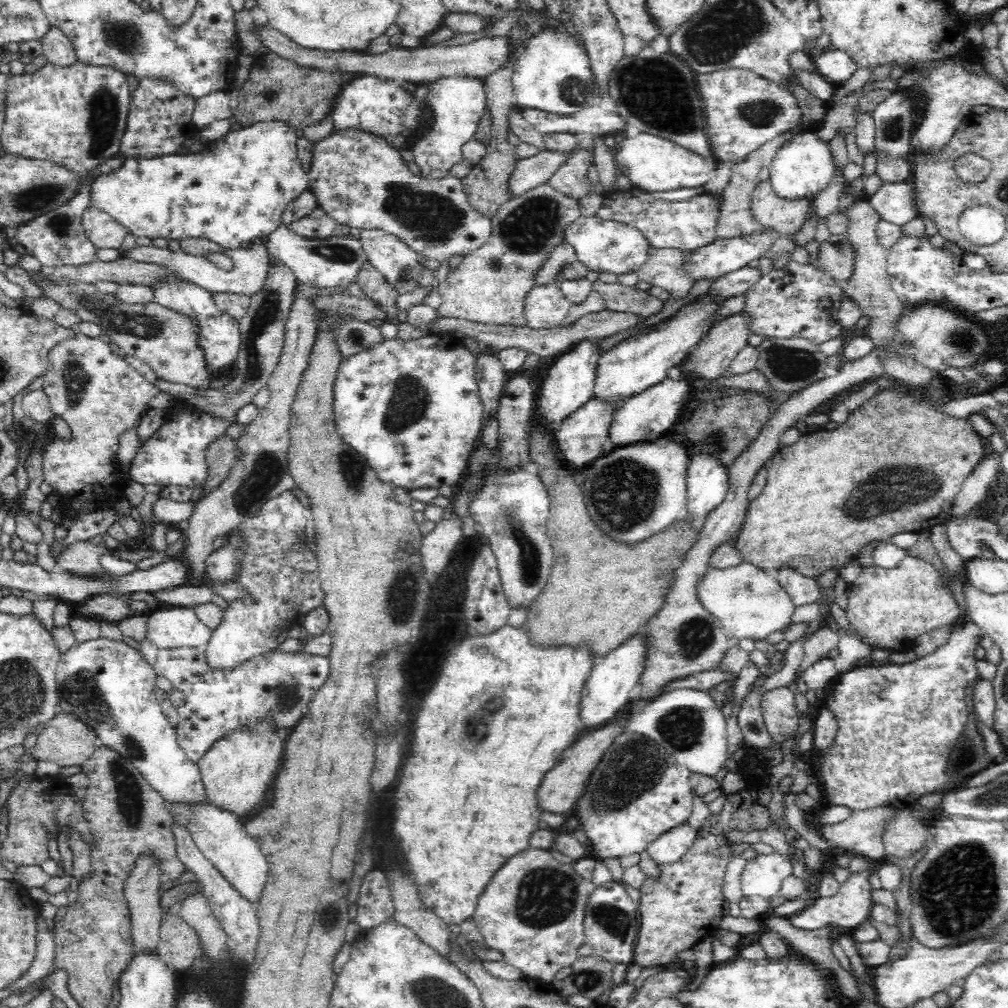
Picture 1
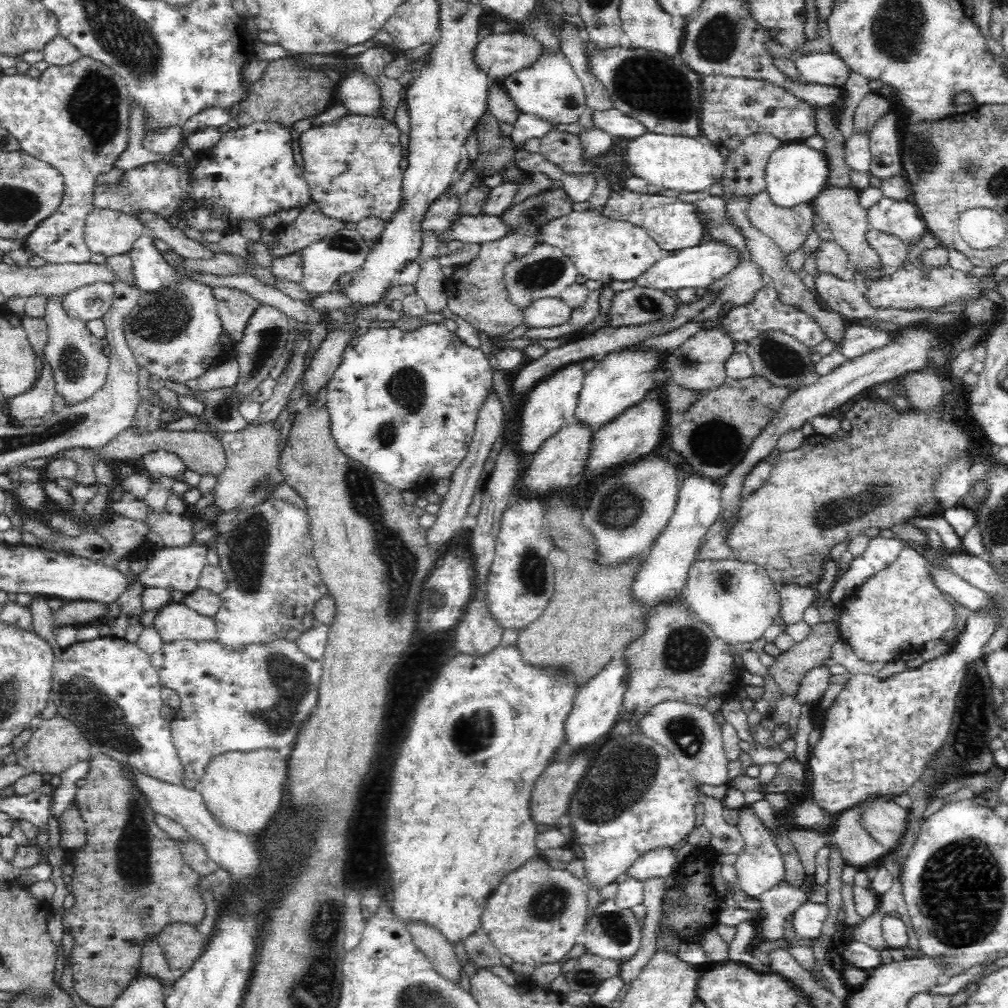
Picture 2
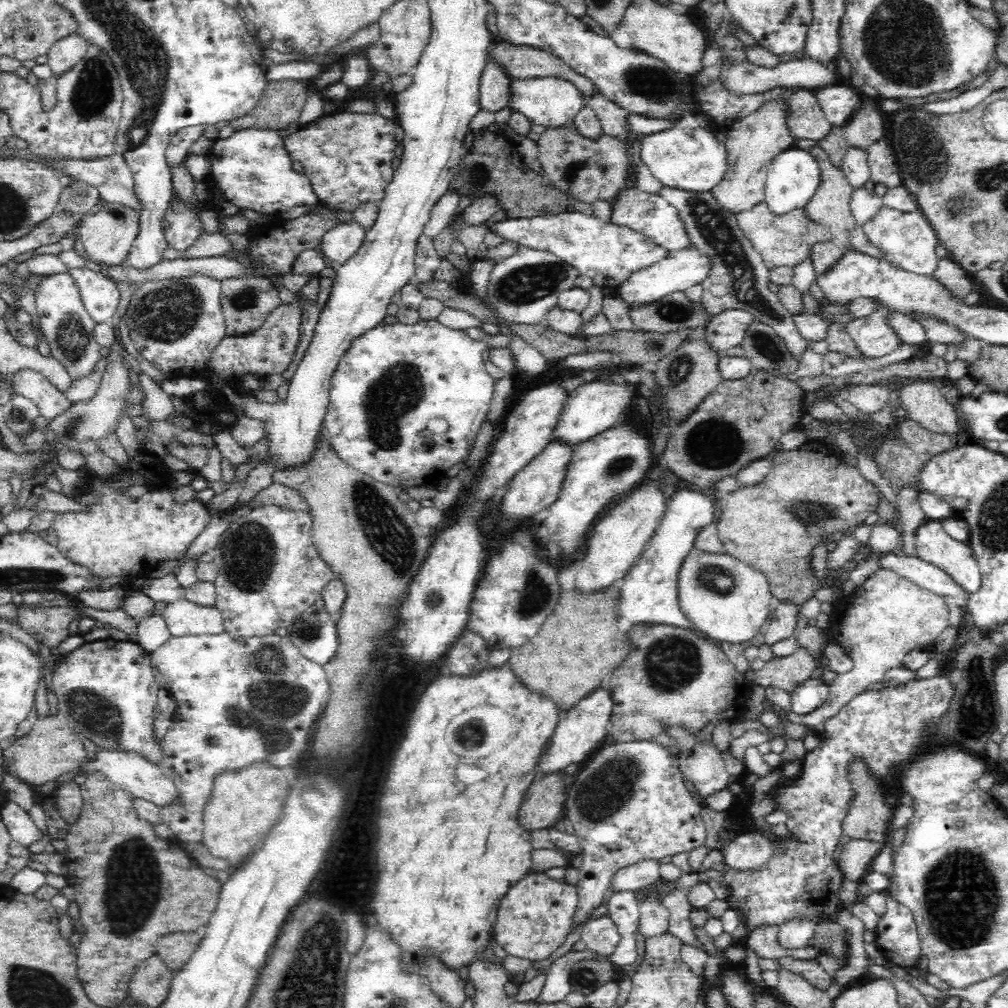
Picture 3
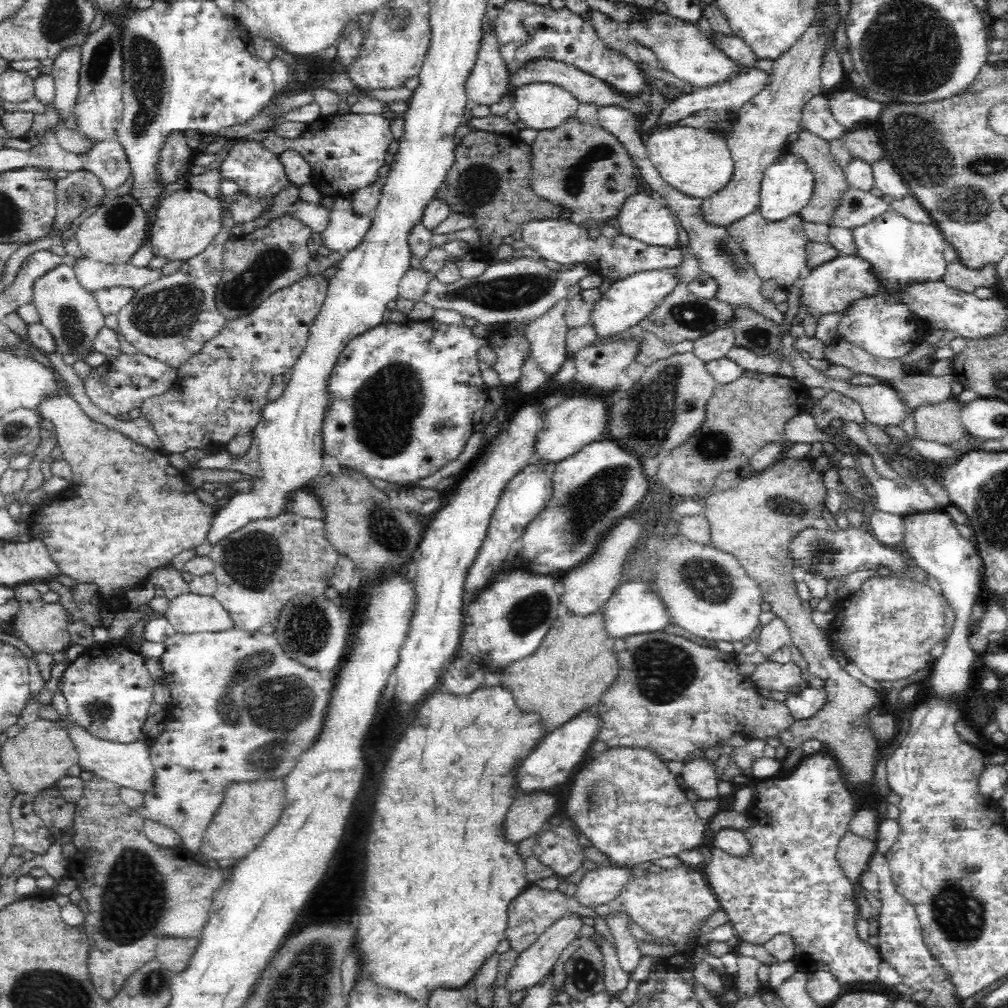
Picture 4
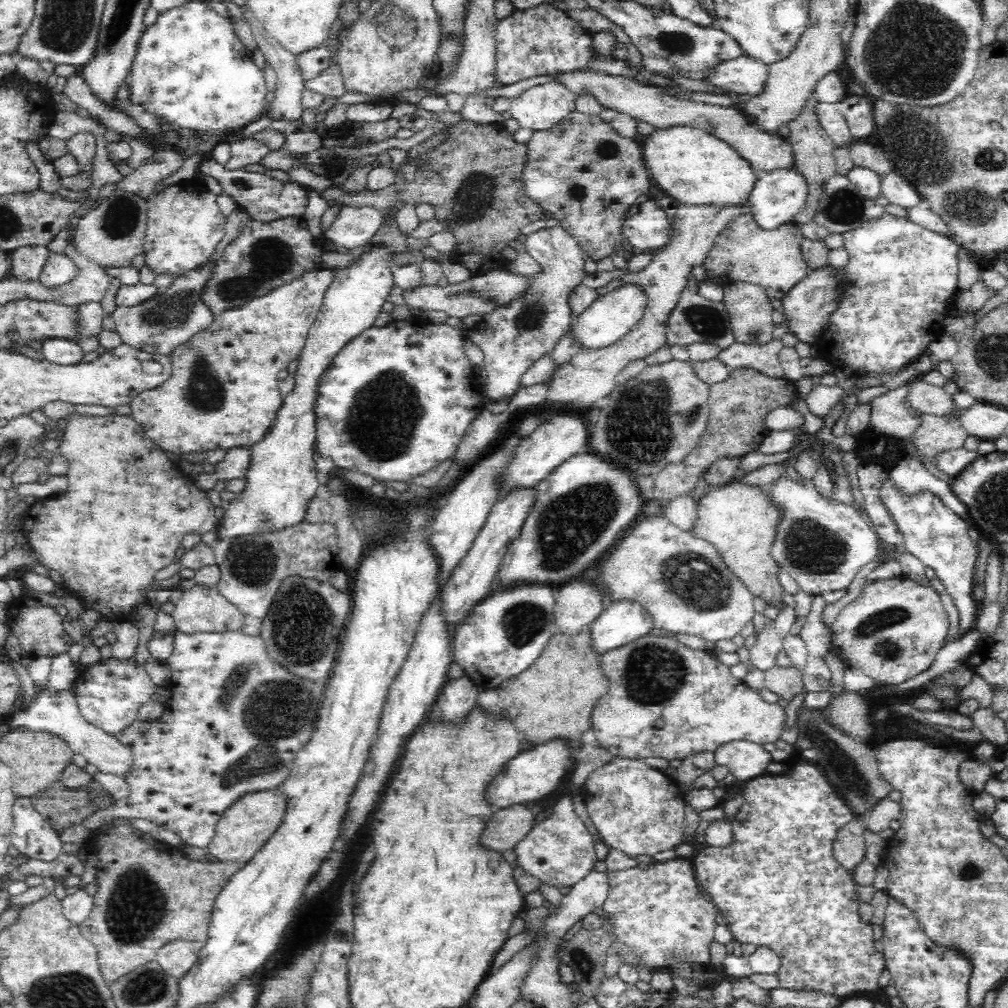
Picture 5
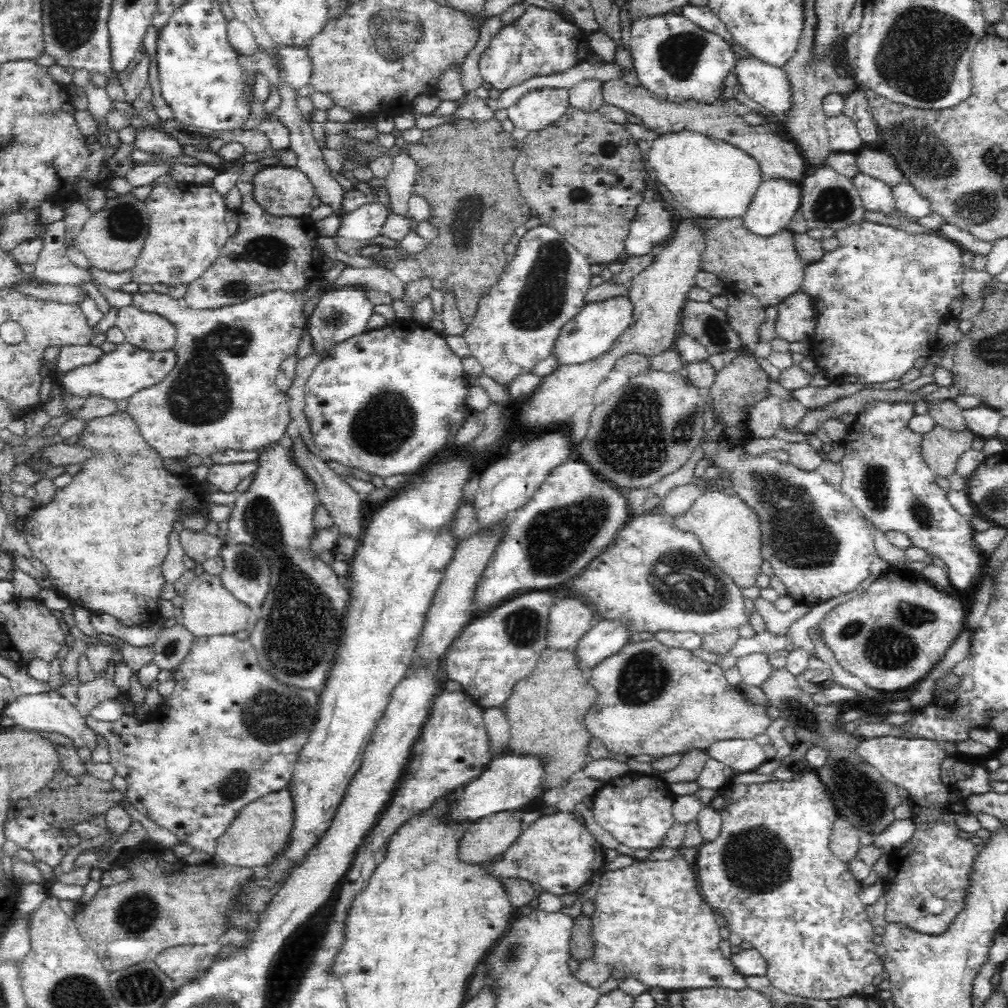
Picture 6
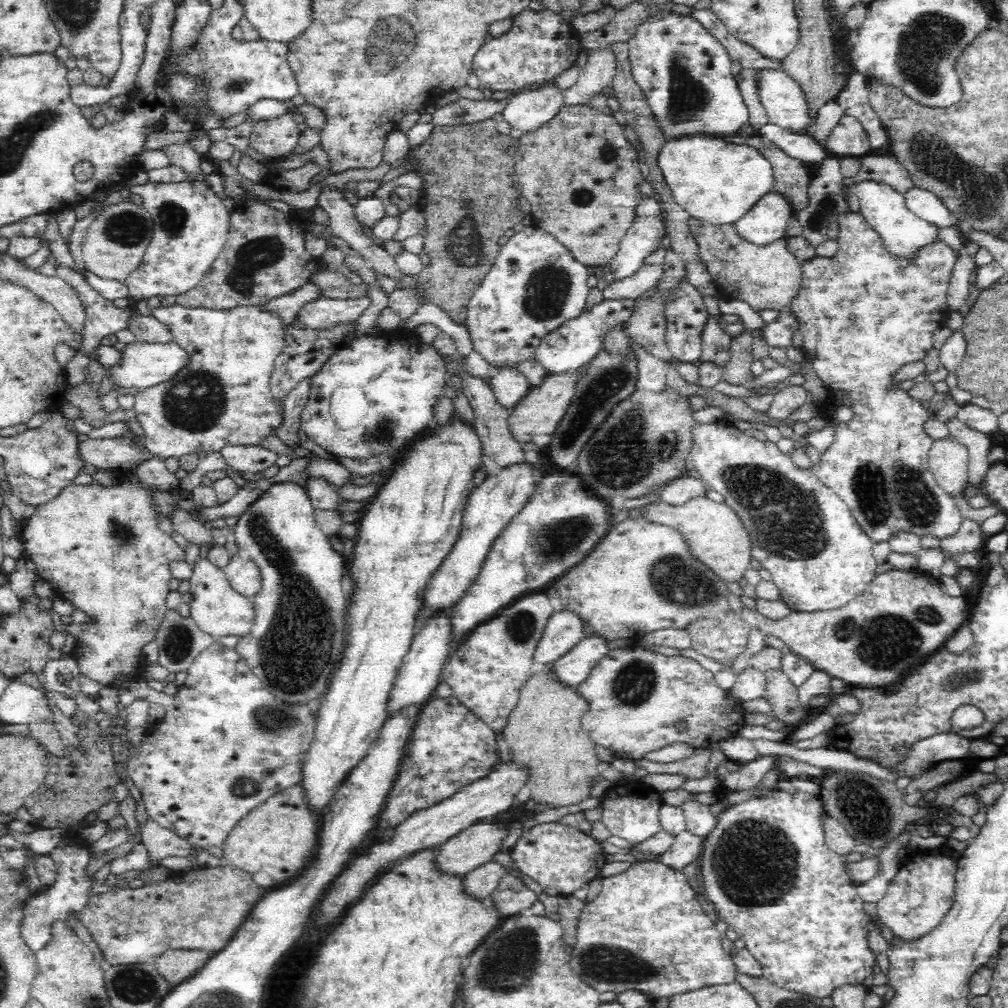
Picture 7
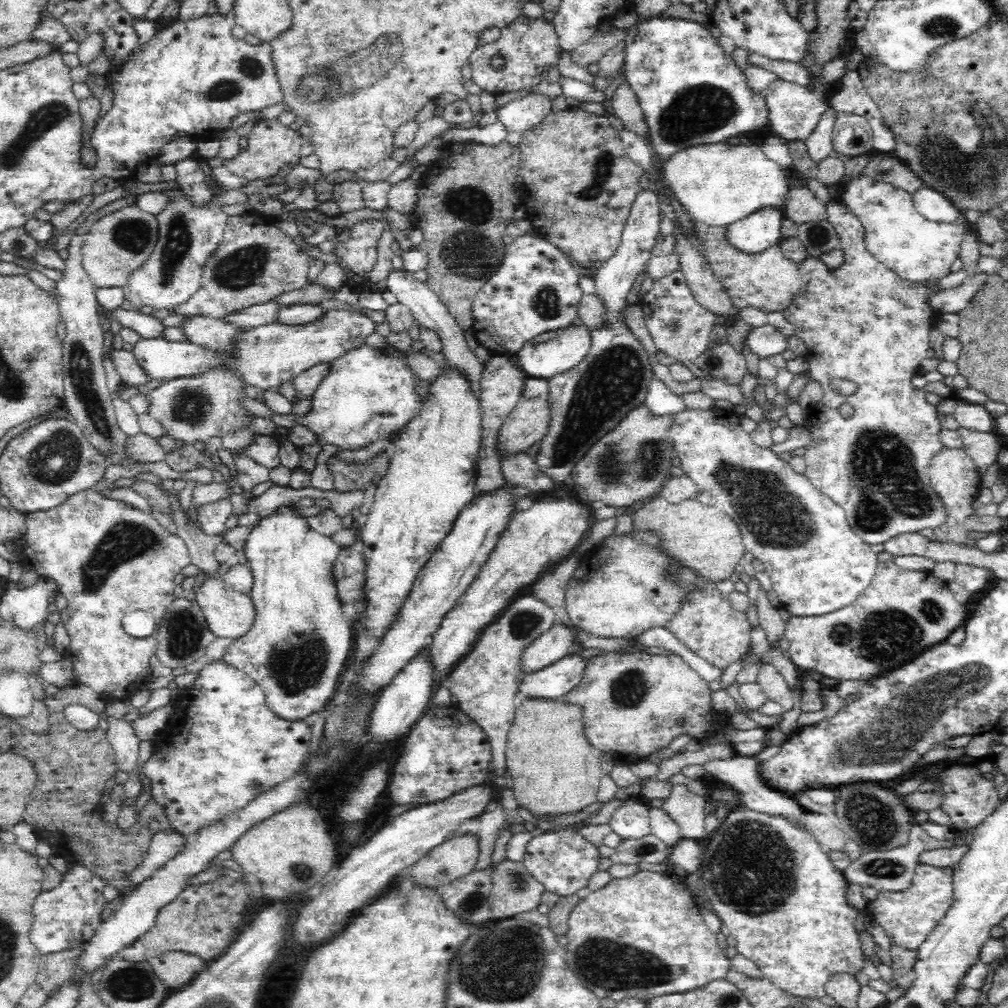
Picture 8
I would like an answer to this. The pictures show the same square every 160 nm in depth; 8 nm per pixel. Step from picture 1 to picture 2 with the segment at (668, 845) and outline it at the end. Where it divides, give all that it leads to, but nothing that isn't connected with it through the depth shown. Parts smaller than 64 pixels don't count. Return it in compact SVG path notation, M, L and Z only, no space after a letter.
M662 848L643 854L626 871L628 878L638 882L646 882L650 878L666 878L673 874L673 864L676 861L674 848Z

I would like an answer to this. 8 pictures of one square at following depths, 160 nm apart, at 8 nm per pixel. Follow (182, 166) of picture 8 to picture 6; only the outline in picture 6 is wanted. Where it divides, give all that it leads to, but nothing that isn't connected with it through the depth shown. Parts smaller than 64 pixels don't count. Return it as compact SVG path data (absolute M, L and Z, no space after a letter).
M145 125L143 129L140 129L136 133L133 143L143 151L164 156L166 158L165 164L168 166L173 164L174 158L186 156L184 154L184 144L180 144L178 139L158 129L149 129Z

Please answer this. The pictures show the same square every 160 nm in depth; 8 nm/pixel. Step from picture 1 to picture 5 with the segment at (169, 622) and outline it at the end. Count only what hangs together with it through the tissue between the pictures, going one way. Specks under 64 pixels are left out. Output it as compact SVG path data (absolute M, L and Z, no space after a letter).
M194 585L190 590L184 591L175 609L172 612L175 630L184 633L200 632L200 633L218 633L222 631L238 632L244 626L245 614L238 609L234 603L230 603L224 598L214 586Z

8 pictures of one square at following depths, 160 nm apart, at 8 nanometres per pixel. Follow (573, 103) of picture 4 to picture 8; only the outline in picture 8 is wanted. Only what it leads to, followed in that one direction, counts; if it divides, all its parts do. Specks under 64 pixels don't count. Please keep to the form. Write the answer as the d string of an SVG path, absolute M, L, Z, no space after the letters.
M531 92L529 95L508 102L497 110L497 120L507 132L525 133L535 127L551 112L552 99Z

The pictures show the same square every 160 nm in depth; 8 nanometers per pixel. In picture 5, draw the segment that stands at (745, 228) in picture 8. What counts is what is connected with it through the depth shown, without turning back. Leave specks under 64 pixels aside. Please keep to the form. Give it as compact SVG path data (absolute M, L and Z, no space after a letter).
M795 168L776 169L759 176L747 201L750 206L750 214L754 217L754 223L761 230L766 231L793 223L795 216L806 204L809 196L807 188L805 178Z

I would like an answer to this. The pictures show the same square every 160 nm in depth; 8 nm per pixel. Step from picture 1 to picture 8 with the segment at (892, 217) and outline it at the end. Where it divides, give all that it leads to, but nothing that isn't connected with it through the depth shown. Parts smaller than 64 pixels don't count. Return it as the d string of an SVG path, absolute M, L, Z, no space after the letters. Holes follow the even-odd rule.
M827 202L828 221L832 223L836 229L841 243L841 249L845 255L845 262L840 269L830 270L819 259L808 258L800 263L799 273L801 274L802 286L790 306L783 311L783 315L787 322L794 327L794 335L803 340L807 346L807 352L804 356L809 364L809 378L820 385L823 390L823 397L819 400L817 406L809 411L807 421L805 423L806 430L810 432L810 442L804 446L803 460L805 461L805 476L811 482L820 494L830 498L834 504L837 504L844 510L847 523L851 526L854 534L857 534L866 544L882 544L886 539L900 536L900 534L917 533L924 528L937 527L945 519L945 510L943 510L942 501L935 493L934 487L929 481L927 470L929 469L929 462L938 454L944 446L940 440L940 420L938 420L938 410L936 405L932 405L926 401L926 391L918 389L912 385L912 378L917 375L922 360L926 358L926 352L929 347L929 333L935 326L938 315L929 306L927 306L927 296L933 290L931 284L936 280L928 280L927 282L906 282L899 280L891 270L886 269L884 265L876 261L864 245L863 234L864 229L860 225L860 221L846 209L846 206L838 204L838 202ZM832 378L842 378L851 380L858 386L853 395L840 395L834 392L830 387L830 380ZM842 404L850 404L854 408L851 417L844 418L838 411Z

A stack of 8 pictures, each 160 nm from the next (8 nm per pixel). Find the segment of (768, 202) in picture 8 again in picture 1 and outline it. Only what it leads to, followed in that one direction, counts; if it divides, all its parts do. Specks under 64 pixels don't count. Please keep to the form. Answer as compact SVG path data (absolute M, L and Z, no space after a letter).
M648 133L626 137L621 148L613 152L618 172L630 179L633 188L645 193L673 191L684 187L703 187L710 181L710 172L718 163L714 157L704 157L688 147Z

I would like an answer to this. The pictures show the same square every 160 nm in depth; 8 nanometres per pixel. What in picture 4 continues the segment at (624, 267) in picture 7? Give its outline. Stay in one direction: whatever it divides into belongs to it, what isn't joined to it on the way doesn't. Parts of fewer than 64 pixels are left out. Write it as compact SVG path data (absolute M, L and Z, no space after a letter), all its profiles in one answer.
M654 195L630 196L616 218L622 236L648 246L677 247L682 236L673 212Z

